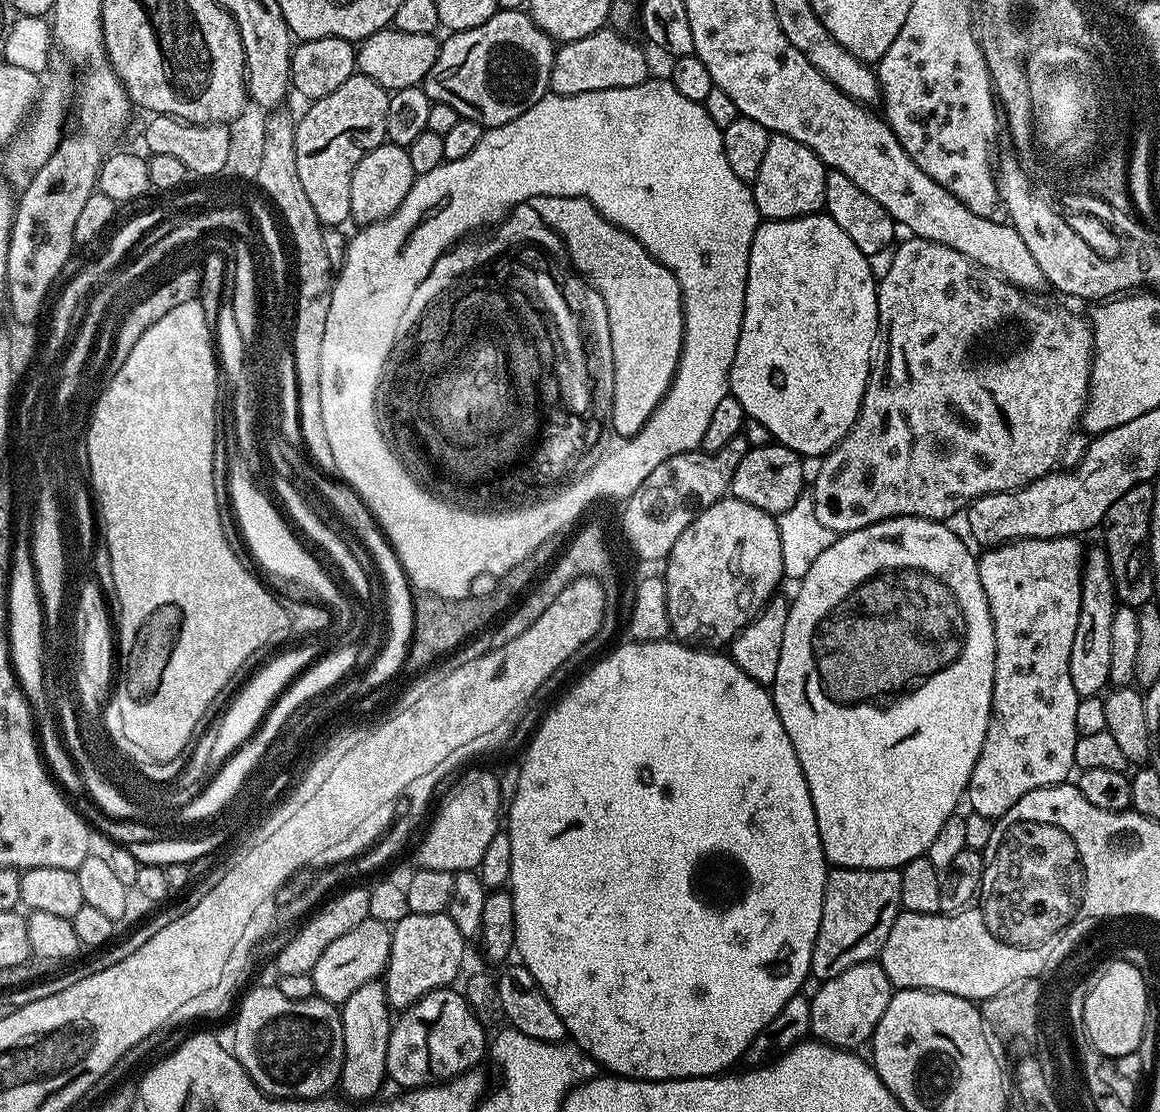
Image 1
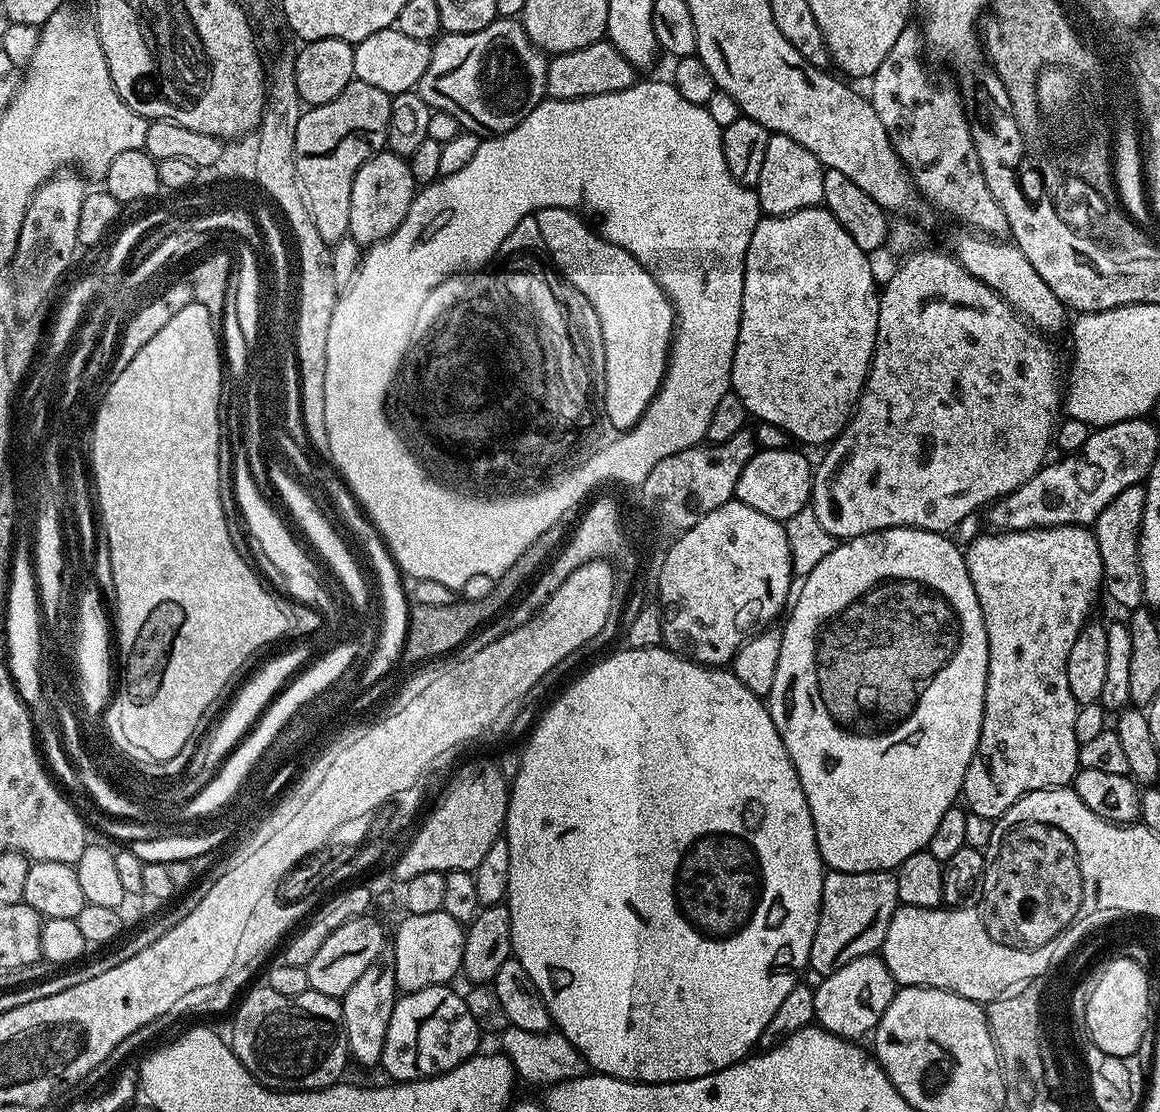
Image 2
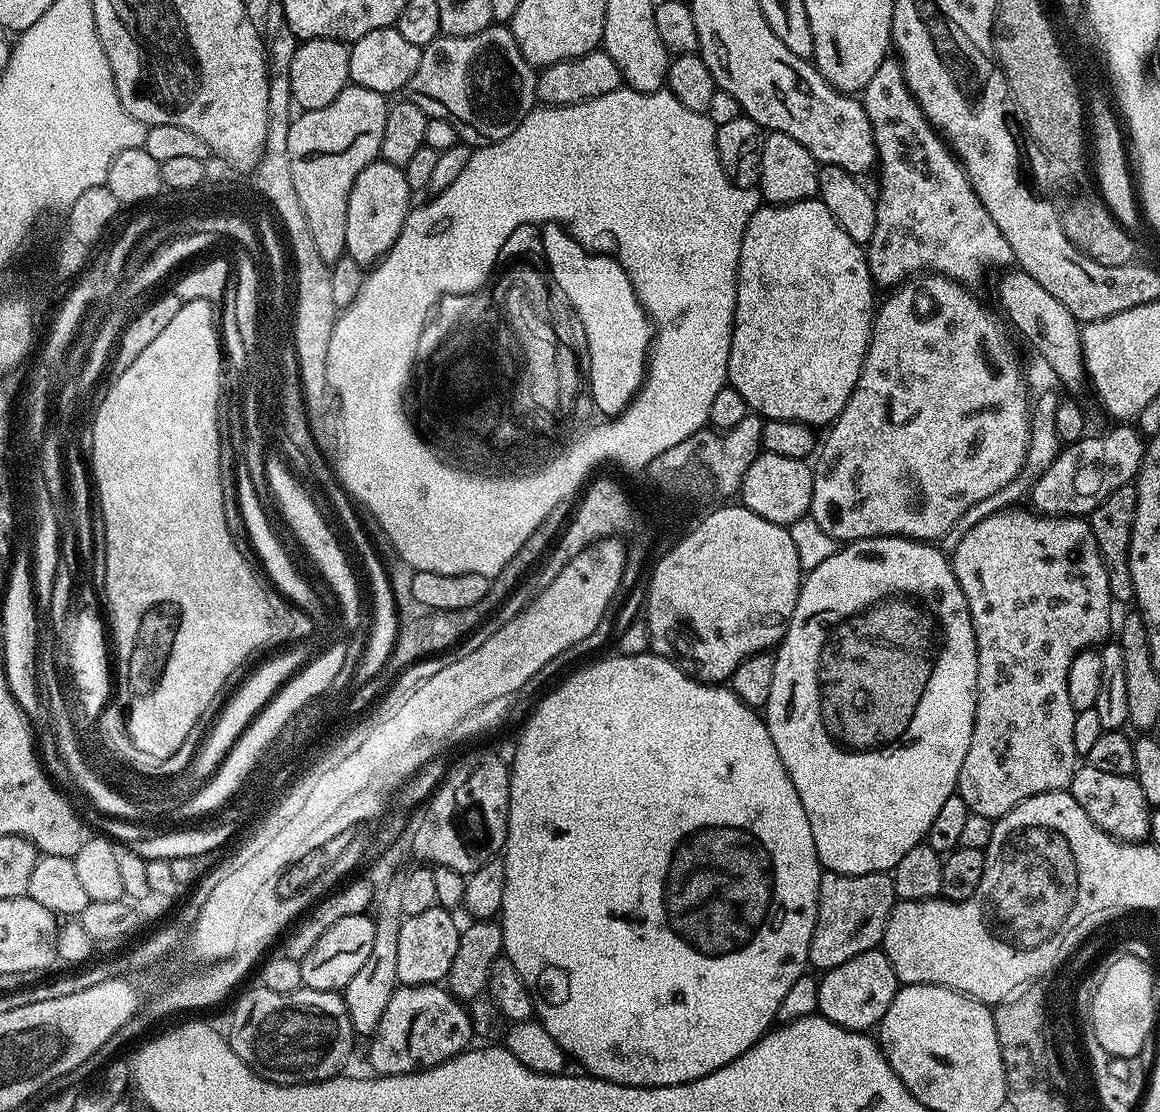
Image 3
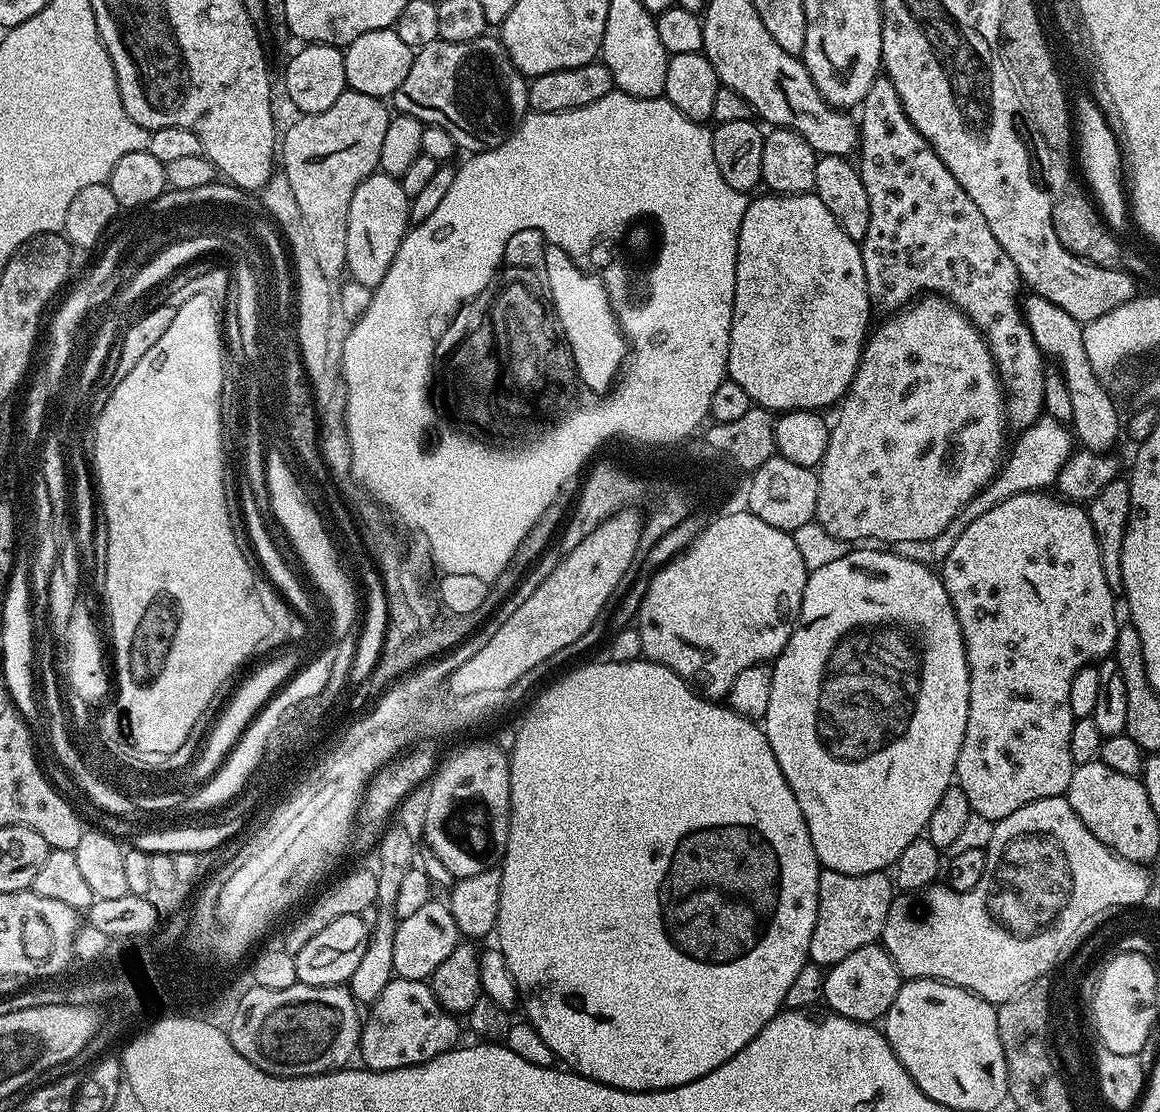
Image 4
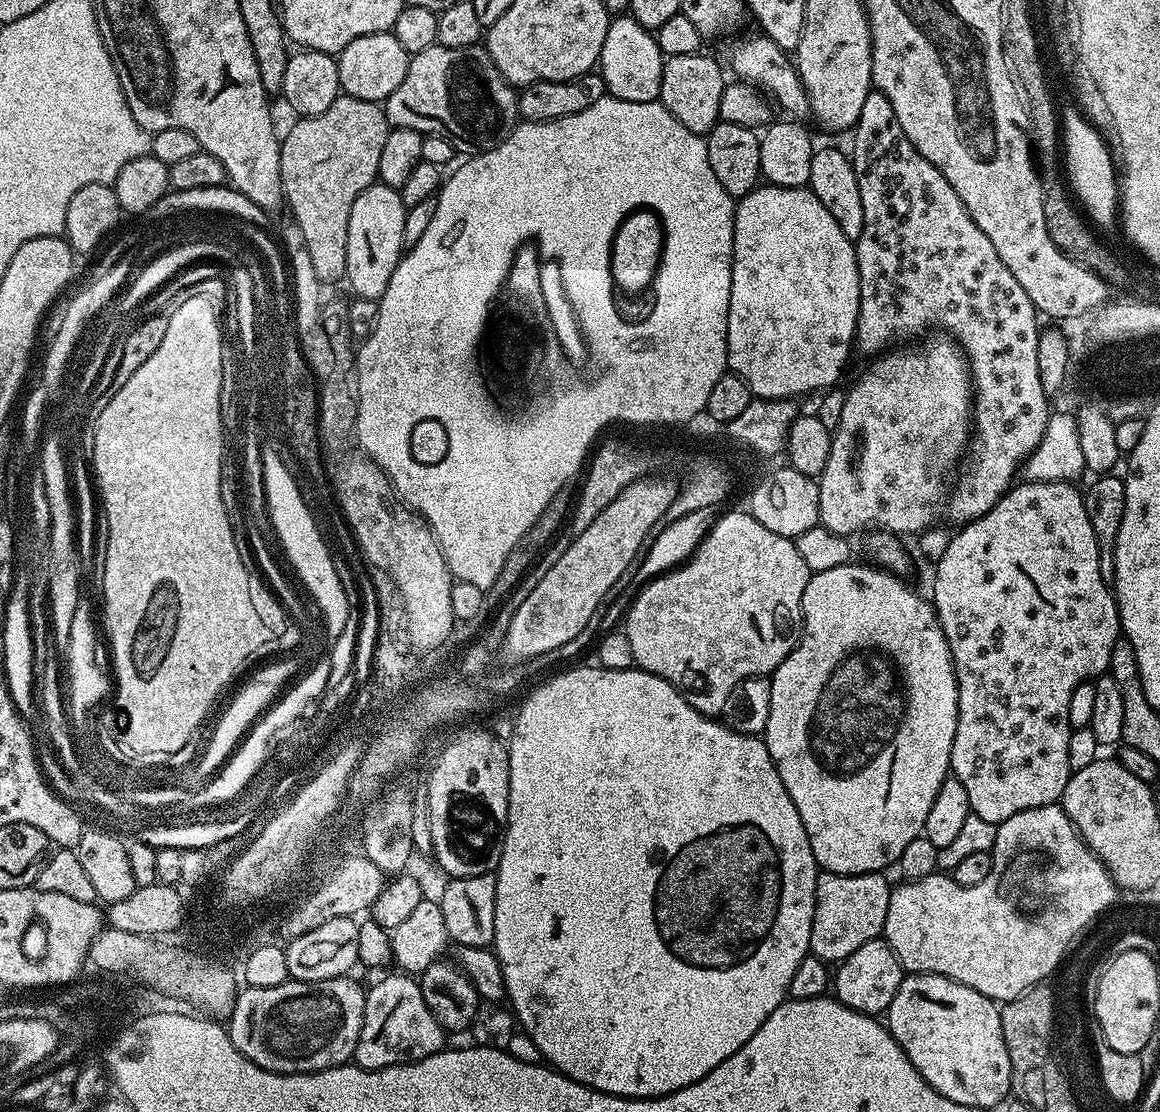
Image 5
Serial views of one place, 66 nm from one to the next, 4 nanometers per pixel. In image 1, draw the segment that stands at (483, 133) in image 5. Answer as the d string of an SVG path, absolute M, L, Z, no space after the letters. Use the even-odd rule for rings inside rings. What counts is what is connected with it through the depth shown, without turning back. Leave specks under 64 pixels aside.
M498 10L482 26L445 37L422 85L433 104L451 106L462 120L473 120L487 130L514 122L518 114L526 114L534 102L549 95L557 45L527 11Z

